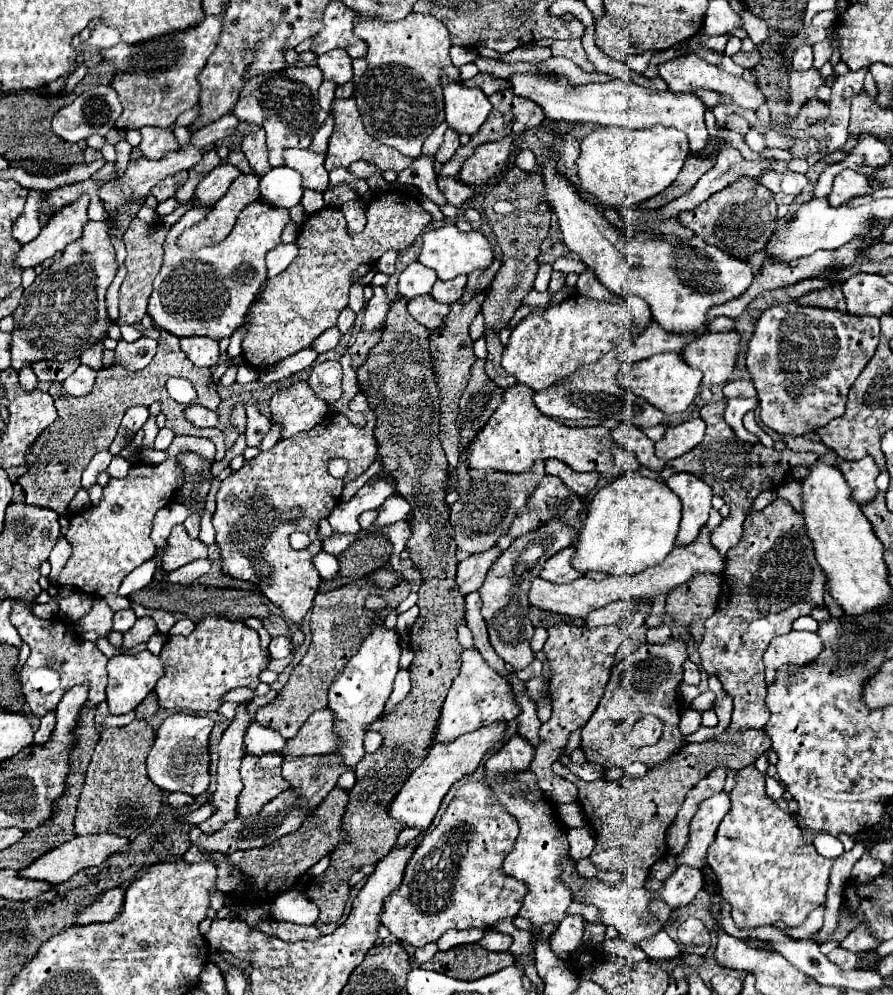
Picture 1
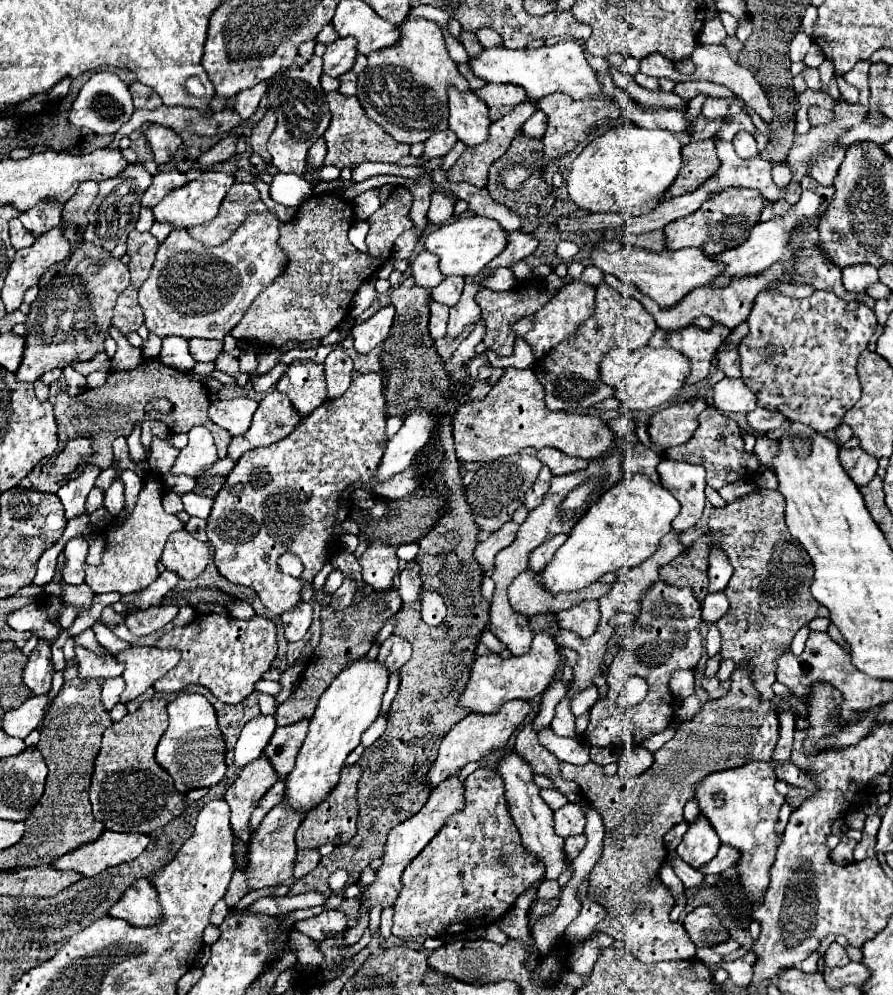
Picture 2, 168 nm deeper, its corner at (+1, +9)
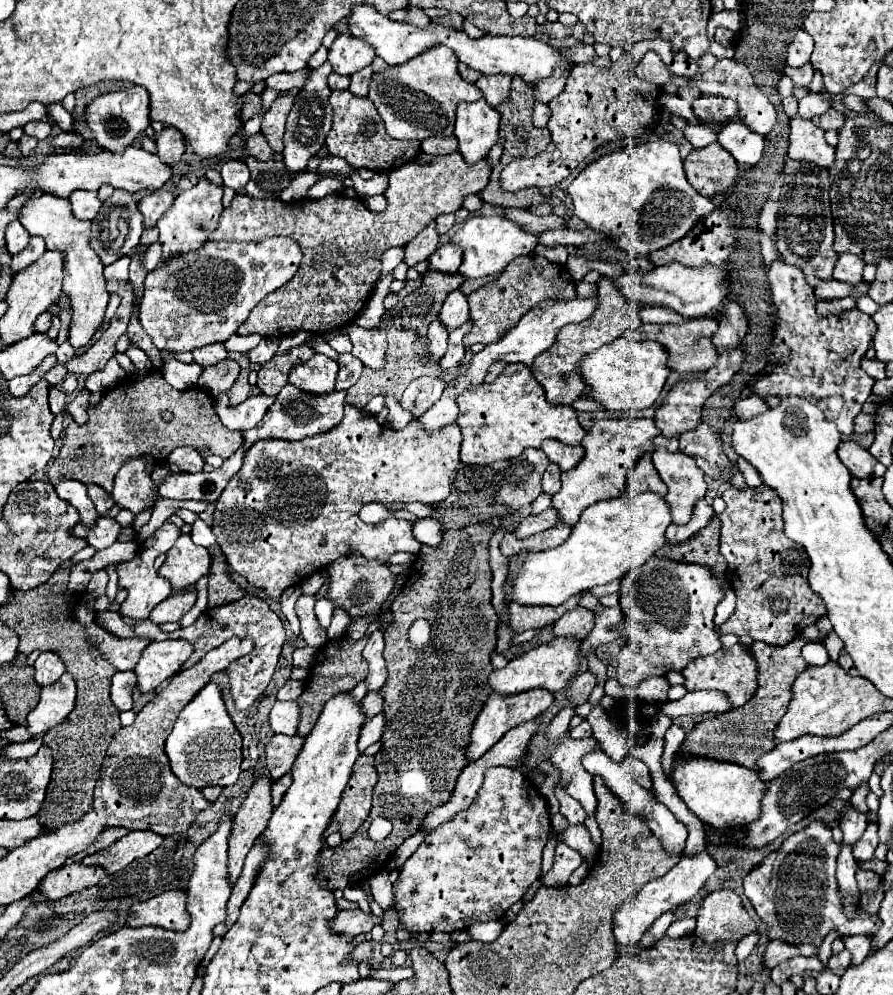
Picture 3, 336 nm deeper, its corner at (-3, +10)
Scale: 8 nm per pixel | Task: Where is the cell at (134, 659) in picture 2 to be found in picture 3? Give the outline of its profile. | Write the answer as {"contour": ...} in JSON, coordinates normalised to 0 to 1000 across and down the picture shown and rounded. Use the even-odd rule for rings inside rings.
{"contour":[[[184,643],[170,645],[161,655],[150,675],[155,679],[155,691],[159,695],[170,695],[188,681],[193,681],[204,667],[213,661],[217,649],[206,643]]]}

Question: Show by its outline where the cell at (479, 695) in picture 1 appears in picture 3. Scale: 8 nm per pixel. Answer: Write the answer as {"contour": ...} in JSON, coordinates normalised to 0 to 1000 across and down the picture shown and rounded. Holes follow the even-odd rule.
{"contour":[[[629,639],[629,641],[620,641],[616,647],[607,647],[594,655],[589,655],[587,659],[571,663],[567,671],[562,673],[553,673],[549,677],[549,691],[558,697],[580,697],[587,693],[596,693],[596,691],[611,691],[616,695],[625,695],[629,691],[634,691],[638,687],[638,683],[643,681],[643,677],[647,675],[647,641],[643,639]]]}

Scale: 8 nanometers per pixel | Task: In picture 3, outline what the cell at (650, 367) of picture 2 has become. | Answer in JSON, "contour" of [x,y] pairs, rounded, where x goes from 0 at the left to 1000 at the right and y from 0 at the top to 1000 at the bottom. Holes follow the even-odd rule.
{"contour":[[[690,340],[683,346],[676,346],[663,356],[656,356],[647,364],[647,372],[652,382],[658,388],[658,396],[654,400],[665,402],[676,408],[676,412],[719,412],[728,410],[741,388],[750,376],[746,368],[748,356],[737,344],[710,344],[701,340]]]}

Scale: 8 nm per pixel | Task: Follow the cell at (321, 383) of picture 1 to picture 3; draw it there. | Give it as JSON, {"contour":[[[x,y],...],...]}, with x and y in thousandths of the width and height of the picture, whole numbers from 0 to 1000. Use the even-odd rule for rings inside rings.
{"contour":[[[381,356],[378,366],[381,366],[381,374],[376,380],[376,392],[390,392],[403,380],[408,366],[394,356]]]}

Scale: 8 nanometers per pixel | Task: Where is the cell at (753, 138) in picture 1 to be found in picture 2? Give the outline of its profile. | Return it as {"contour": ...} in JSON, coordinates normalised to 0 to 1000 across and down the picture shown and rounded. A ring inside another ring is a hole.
{"contour":[[[826,132],[826,134],[822,136],[820,144],[822,144],[824,154],[826,154],[831,160],[838,160],[838,158],[842,158],[842,156],[849,154],[849,150],[847,150],[847,140],[844,140],[840,134],[835,134],[835,132]]]}

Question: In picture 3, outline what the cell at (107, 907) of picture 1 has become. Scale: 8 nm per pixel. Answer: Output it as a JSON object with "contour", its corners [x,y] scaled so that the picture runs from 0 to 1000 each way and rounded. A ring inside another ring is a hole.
{"contour":[[[190,894],[163,907],[150,909],[143,919],[143,931],[179,931],[188,935],[208,935],[213,931],[208,896]]]}

